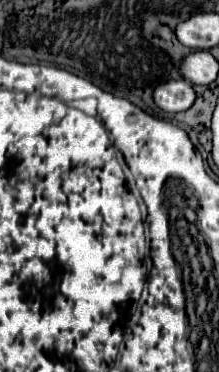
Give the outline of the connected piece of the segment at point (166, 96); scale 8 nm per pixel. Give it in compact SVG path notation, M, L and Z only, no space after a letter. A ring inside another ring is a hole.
M171 80L171 84L161 84L153 96L155 104L165 112L185 112L195 102L195 90L187 80Z

